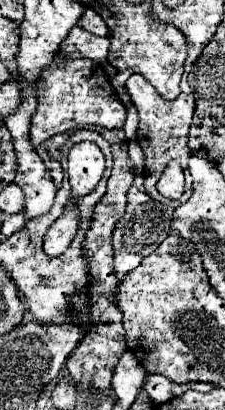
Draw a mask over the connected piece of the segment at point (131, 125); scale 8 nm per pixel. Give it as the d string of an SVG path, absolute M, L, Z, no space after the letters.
M129 104L129 106L125 106L125 110L127 110L127 120L125 120L125 126L123 126L123 130L125 130L125 136L127 136L127 140L135 140L135 130L137 130L137 124L139 124L137 108L135 108L133 104Z

